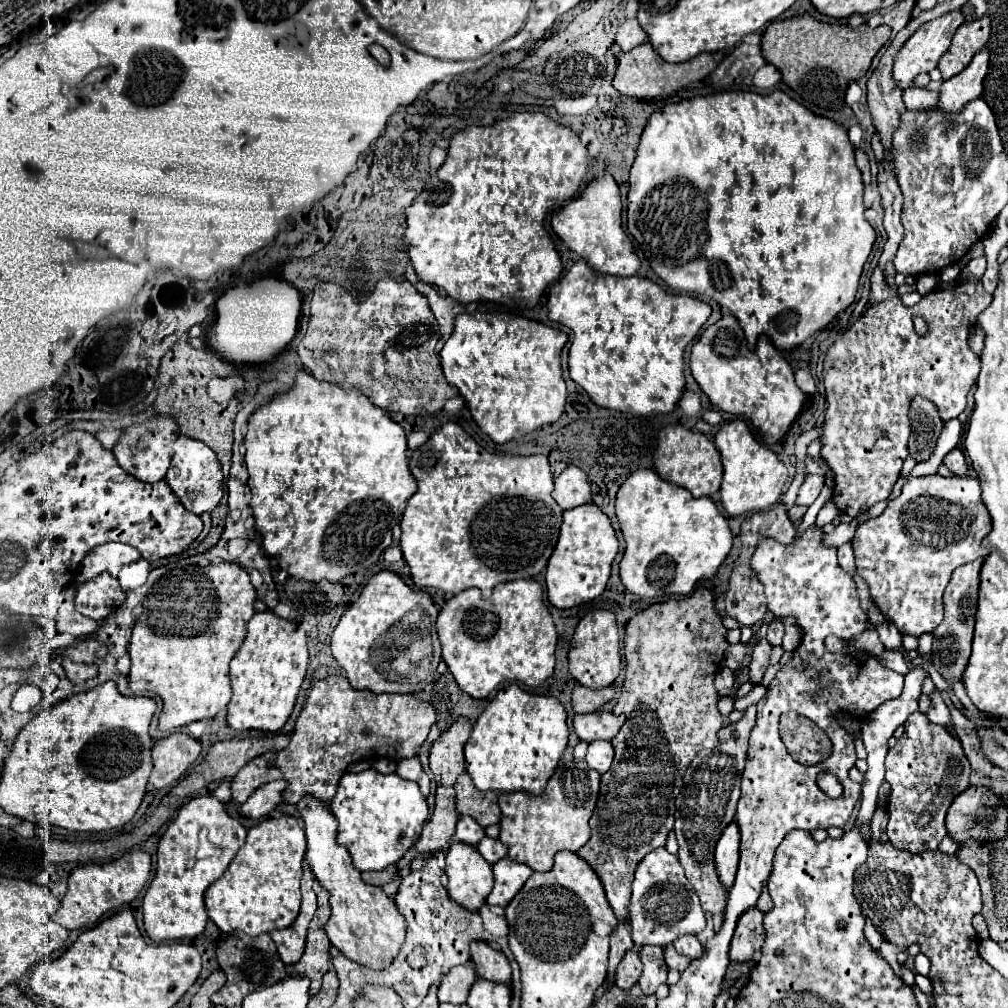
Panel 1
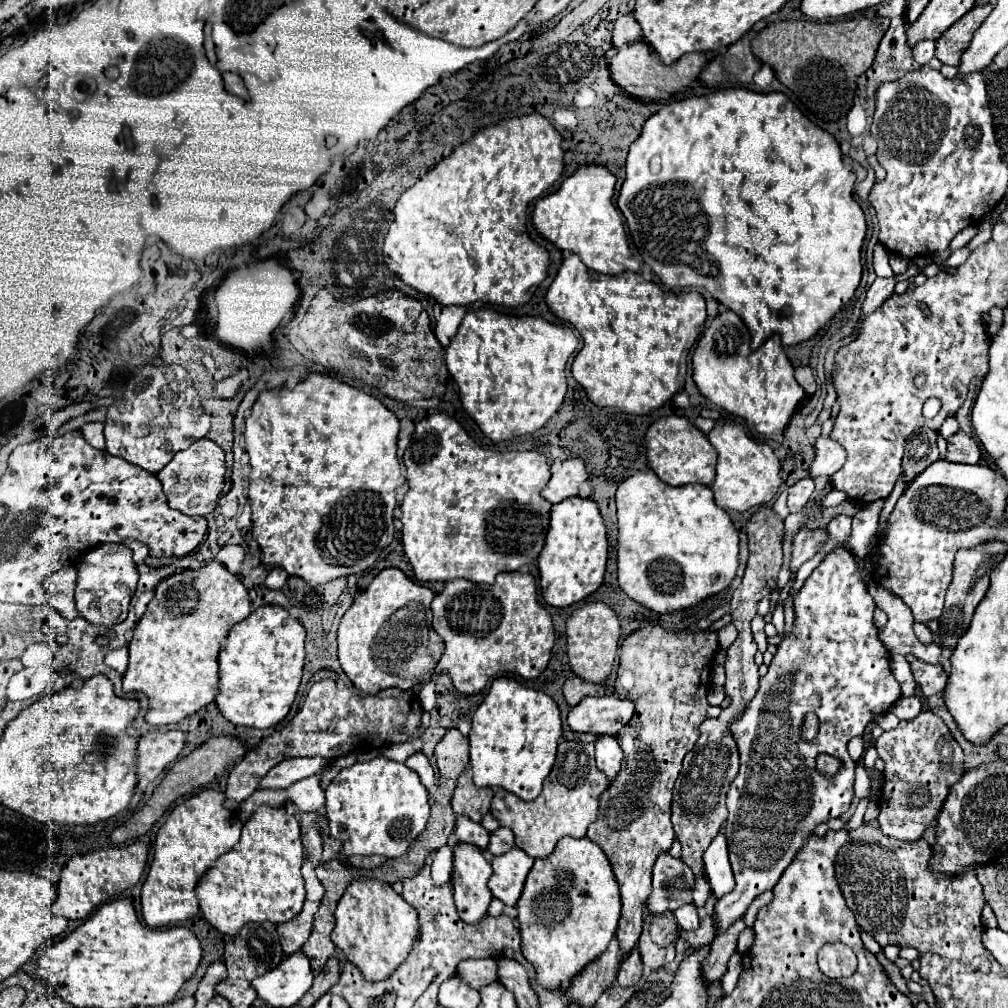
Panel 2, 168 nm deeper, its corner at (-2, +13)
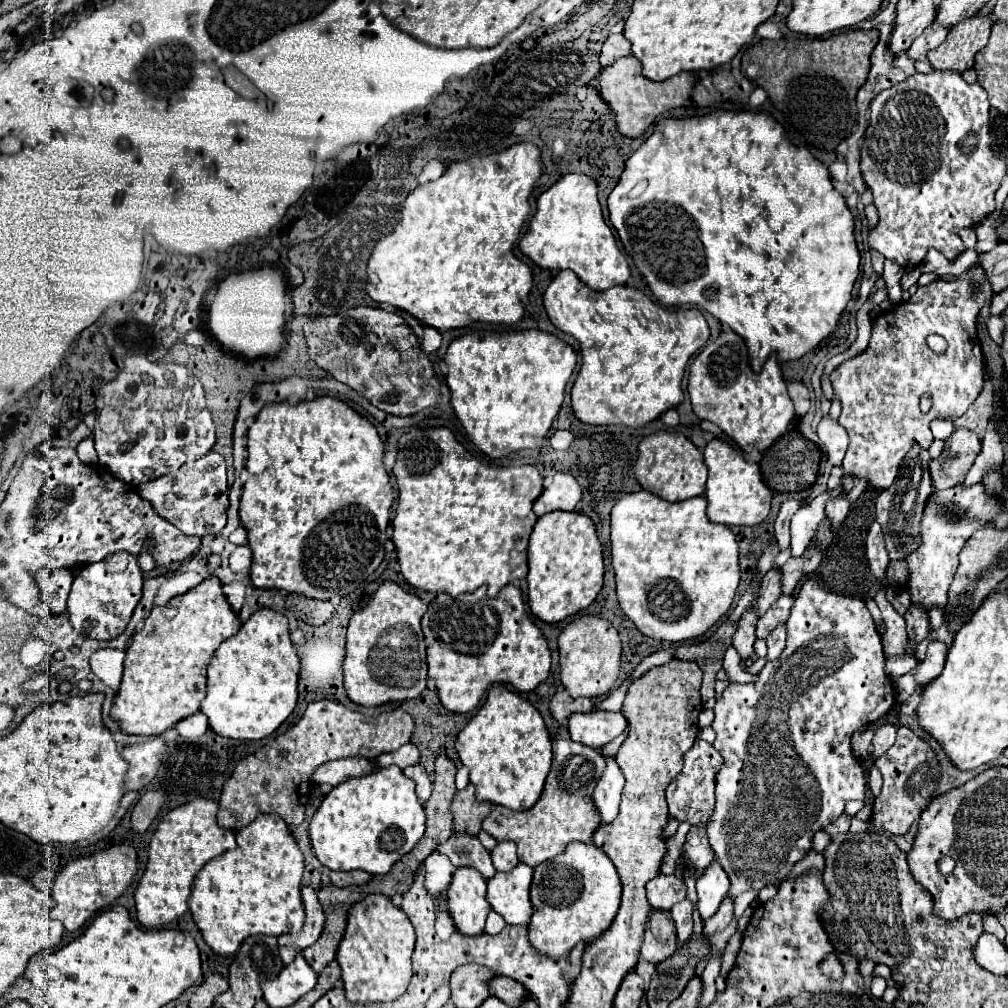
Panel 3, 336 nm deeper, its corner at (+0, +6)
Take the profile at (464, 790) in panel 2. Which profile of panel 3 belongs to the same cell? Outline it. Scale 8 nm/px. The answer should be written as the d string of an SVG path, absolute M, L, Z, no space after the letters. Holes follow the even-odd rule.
M469 783L463 791L455 793L451 813L453 813L453 829L457 833L469 833L477 835L481 831L483 819L491 813L491 803L477 801L475 789Z

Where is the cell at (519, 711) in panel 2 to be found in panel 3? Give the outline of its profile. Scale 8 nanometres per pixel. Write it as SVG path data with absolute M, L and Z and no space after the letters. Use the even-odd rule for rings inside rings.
M493 685L487 693L483 707L473 715L473 719L459 731L455 739L455 749L465 767L469 767L469 781L475 785L475 795L479 801L489 801L493 805L505 805L513 811L525 811L533 807L543 791L545 777L551 769L551 739L539 711L525 699L517 697L503 685Z

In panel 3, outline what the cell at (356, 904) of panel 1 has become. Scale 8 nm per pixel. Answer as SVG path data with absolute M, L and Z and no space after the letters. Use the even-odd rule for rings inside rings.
M367 895L349 909L349 923L337 951L345 997L349 1003L385 1003L395 1001L407 991L411 981L411 955L415 947L415 931L409 917L385 895Z

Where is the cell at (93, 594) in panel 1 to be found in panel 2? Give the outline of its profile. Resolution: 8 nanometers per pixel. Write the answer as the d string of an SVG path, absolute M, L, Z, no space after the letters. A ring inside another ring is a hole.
M101 544L99 548L93 548L83 556L83 560L77 566L77 588L75 588L75 602L77 610L83 618L87 618L91 624L103 624L111 626L115 622L121 622L127 618L129 602L135 594L139 574L137 566L131 560L131 550L123 544Z

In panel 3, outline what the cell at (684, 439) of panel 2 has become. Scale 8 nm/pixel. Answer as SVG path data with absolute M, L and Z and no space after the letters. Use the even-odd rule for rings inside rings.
M659 431L657 435L653 433L639 443L635 479L645 491L665 501L683 501L689 497L703 495L707 481L703 453L681 433L671 433L671 431Z

